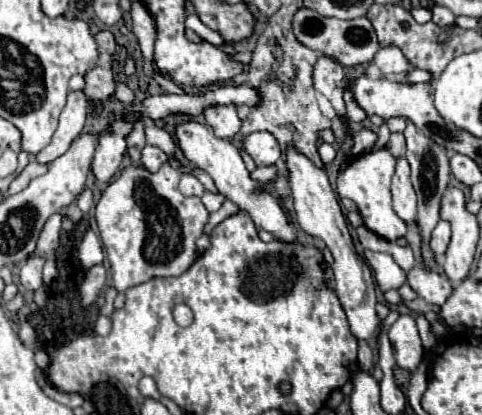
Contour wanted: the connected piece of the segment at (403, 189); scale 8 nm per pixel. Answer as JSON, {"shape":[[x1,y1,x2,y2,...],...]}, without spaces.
{"shape":[[406,157,396,161,396,171,392,177,392,197,394,197,394,211,406,223,416,221,416,193,410,183,410,165]]}

